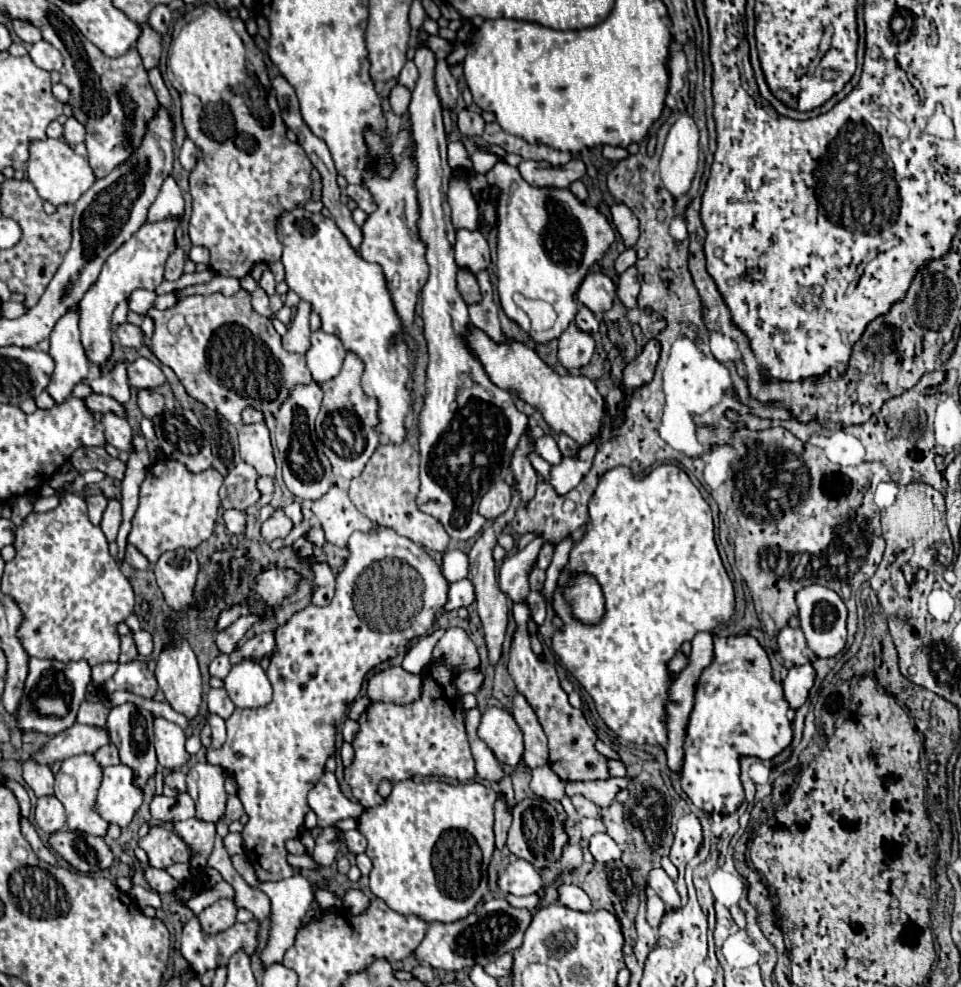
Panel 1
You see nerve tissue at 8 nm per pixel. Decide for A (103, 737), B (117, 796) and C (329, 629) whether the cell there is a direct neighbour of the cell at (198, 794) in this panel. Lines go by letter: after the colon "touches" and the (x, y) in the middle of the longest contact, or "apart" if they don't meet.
A: apart
B: apart
C: touches (217, 765)

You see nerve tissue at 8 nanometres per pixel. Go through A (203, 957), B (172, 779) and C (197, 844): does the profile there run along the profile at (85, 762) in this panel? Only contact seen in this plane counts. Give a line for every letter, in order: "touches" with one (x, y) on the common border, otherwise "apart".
A: apart
B: apart
C: apart

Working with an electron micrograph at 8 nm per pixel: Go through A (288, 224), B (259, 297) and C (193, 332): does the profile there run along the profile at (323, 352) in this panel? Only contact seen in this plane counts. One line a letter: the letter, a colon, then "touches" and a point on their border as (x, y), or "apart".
A: touches (336, 337)
B: apart
C: touches (307, 367)

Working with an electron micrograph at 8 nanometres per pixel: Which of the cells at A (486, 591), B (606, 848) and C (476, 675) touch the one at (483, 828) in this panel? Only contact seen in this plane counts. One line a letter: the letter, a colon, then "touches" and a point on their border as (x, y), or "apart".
A: apart
B: apart
C: apart

